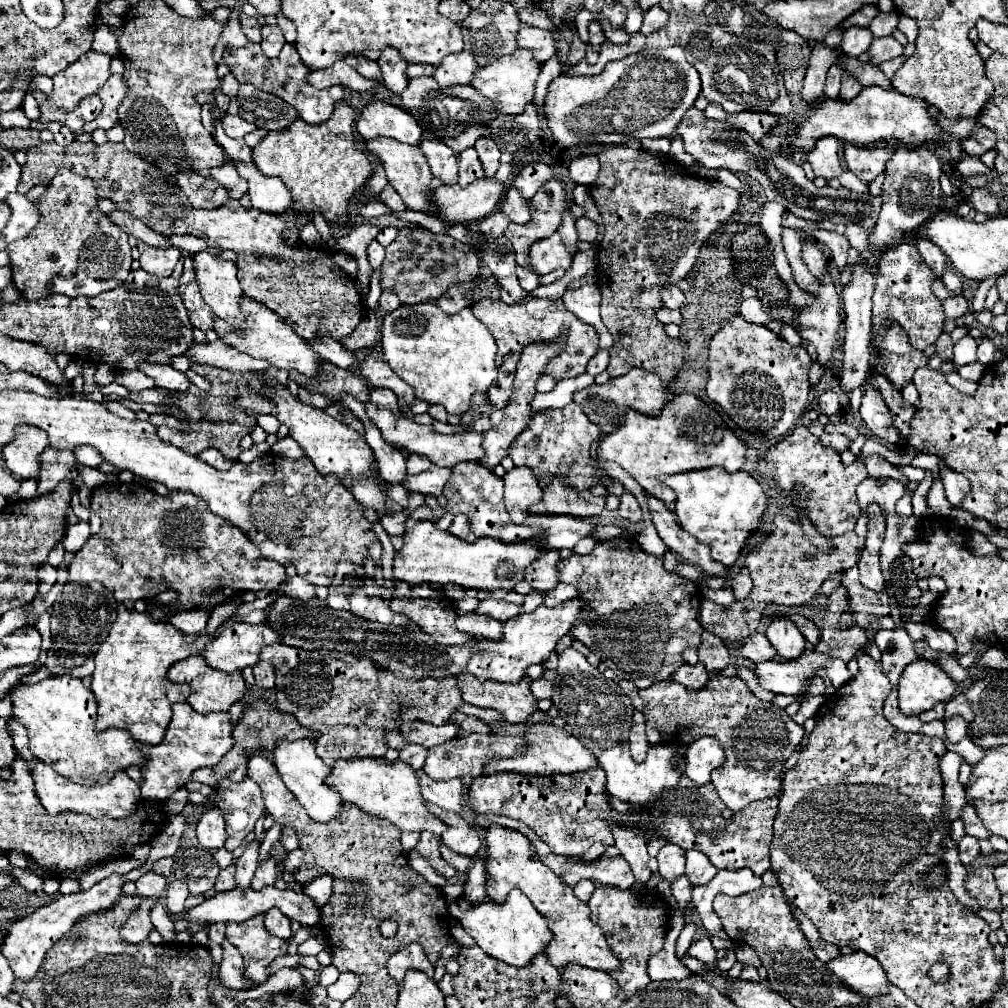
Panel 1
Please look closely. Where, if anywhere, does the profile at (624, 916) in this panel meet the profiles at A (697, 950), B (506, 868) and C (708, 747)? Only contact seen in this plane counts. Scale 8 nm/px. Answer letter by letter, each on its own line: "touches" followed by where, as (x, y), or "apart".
A: apart
B: touches (605, 938)
C: apart

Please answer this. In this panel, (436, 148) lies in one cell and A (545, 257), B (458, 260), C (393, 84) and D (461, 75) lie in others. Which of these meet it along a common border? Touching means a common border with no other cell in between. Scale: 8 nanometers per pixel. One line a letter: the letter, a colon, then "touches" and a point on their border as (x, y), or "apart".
A: apart
B: apart
C: apart
D: apart

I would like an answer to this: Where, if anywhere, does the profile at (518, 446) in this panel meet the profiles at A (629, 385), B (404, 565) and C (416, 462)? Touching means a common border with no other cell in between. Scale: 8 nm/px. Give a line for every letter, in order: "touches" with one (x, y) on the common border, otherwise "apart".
A: touches (587, 416)
B: apart
C: apart

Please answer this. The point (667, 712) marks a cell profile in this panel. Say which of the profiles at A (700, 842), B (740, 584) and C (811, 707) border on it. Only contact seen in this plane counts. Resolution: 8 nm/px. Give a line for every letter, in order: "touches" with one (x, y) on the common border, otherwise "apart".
A: touches (749, 804)
B: apart
C: touches (796, 721)

